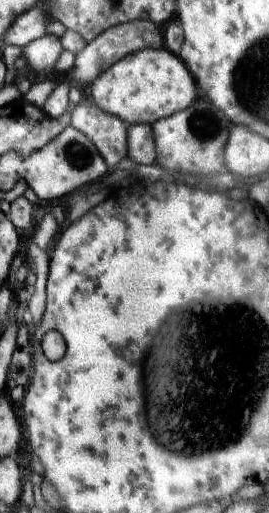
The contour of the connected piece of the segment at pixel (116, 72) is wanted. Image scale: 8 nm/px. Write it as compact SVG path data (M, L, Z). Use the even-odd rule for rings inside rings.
M165 47L145 48L133 52L131 55L126 55L91 83L91 97L93 97L95 104L99 105L103 111L117 115L125 123L132 124L151 125L159 119L187 109L199 96L201 96L201 92L197 86L197 81L189 73L189 67L183 67L183 59Z

